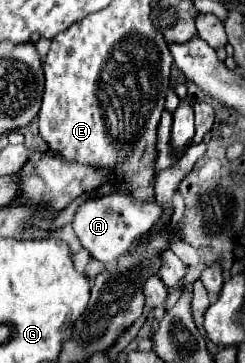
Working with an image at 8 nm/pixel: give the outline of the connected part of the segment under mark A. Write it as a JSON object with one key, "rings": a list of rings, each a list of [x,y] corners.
{"rings":[[[111,193],[101,199],[87,199],[73,217],[73,231],[79,237],[81,245],[97,261],[113,263],[131,247],[133,241],[137,241],[143,233],[147,233],[157,223],[159,217],[161,217],[161,207],[157,203],[143,205],[139,201],[131,201],[127,197]]]}

